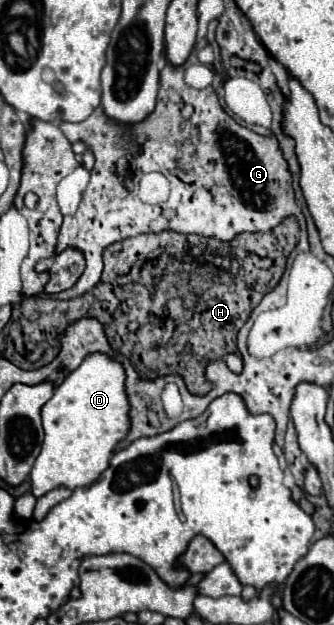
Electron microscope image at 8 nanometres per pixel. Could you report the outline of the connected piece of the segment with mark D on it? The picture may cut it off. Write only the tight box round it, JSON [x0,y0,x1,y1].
[30,354,130,498]

